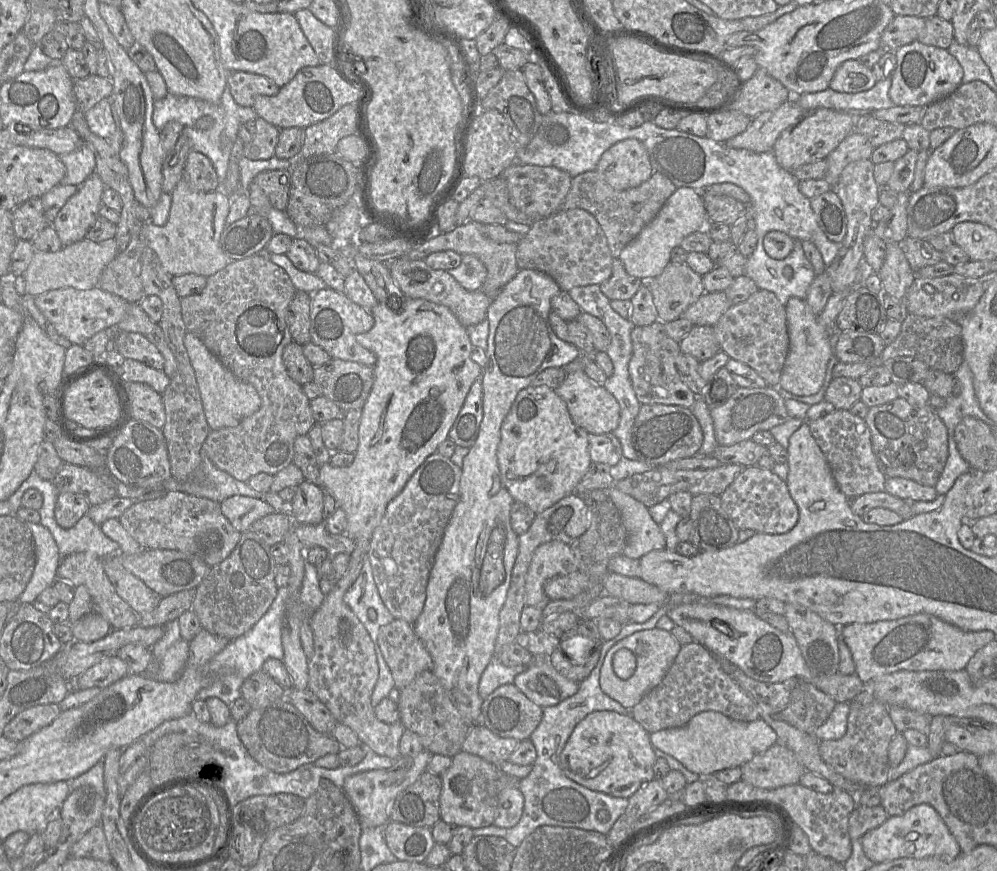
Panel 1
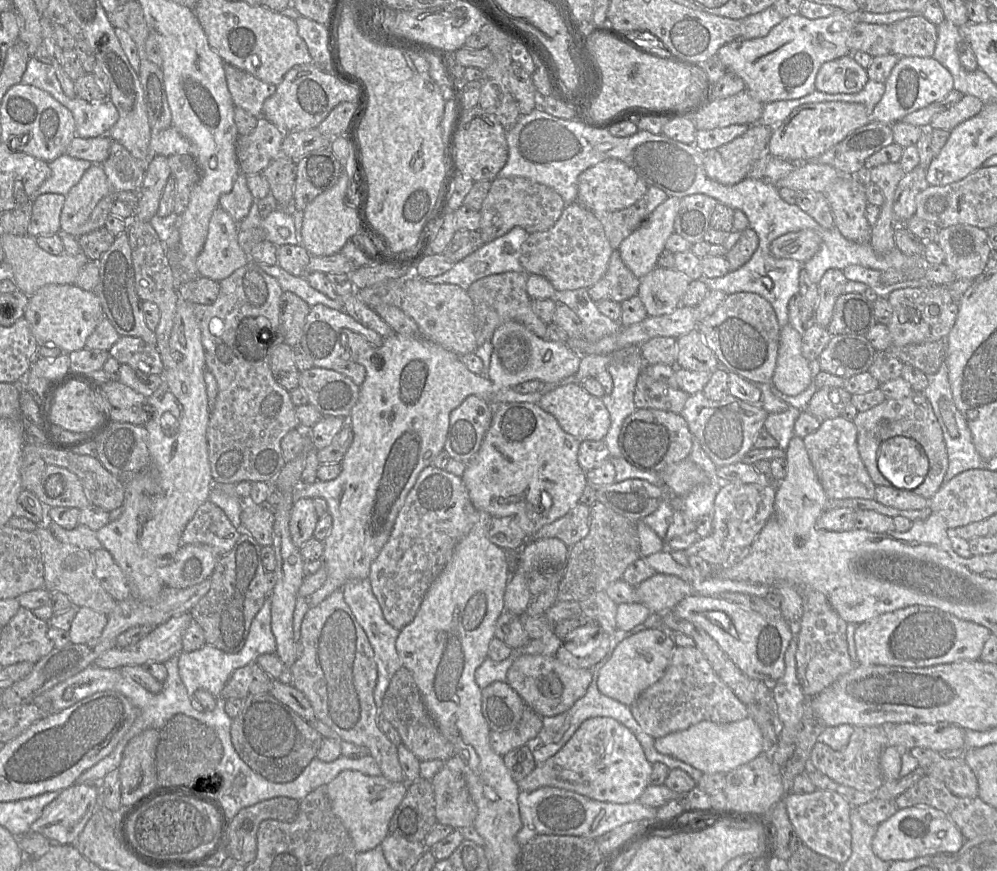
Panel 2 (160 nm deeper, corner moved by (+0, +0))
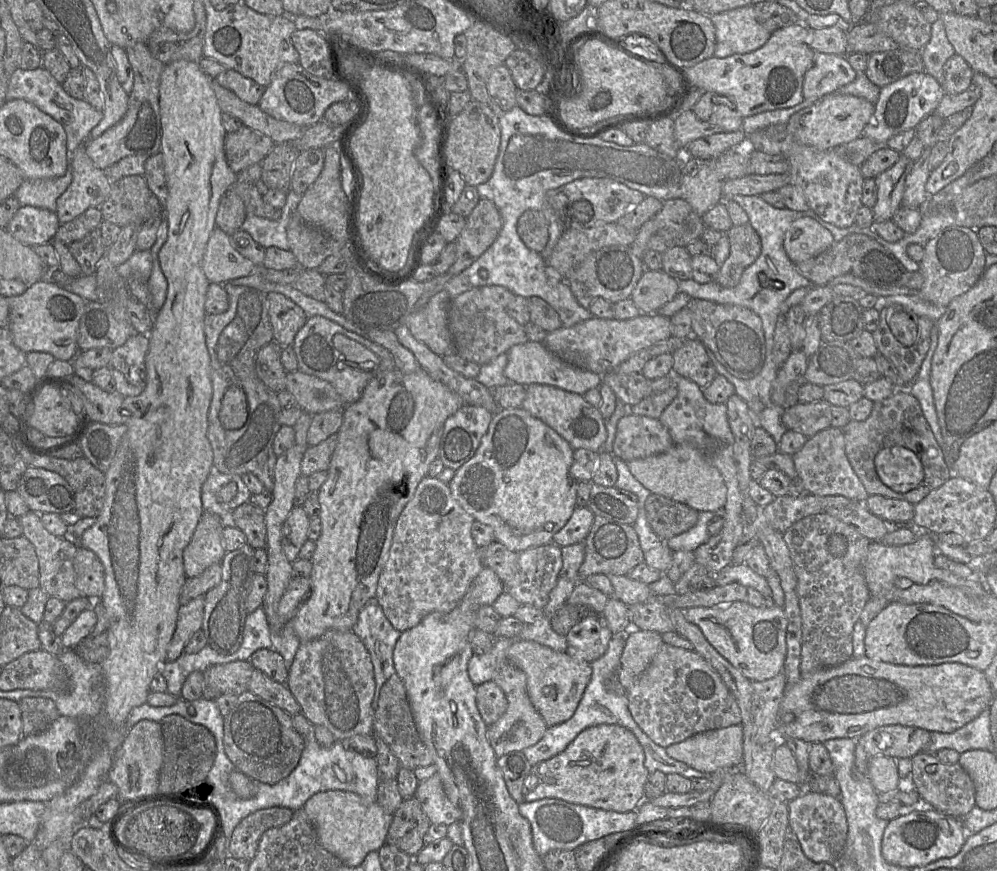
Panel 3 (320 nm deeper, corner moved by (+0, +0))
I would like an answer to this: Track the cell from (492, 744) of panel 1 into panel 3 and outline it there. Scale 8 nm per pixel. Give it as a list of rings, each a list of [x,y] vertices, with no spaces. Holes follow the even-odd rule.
[[[504,660],[498,663],[492,680],[503,690],[508,706],[505,713],[487,727],[487,737],[497,757],[536,744],[545,734],[547,725],[531,703],[526,685],[526,674],[515,665]]]

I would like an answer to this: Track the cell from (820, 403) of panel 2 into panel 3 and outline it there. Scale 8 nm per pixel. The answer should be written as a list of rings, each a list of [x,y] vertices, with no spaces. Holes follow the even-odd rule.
[[[824,399],[811,403],[797,403],[786,407],[781,417],[787,430],[811,438],[819,431],[831,427],[831,404]]]

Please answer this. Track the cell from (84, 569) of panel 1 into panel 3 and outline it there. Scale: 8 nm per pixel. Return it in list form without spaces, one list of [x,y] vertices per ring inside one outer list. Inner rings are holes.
[[[28,511],[17,518],[23,528],[23,536],[34,546],[39,561],[40,586],[49,596],[69,603],[82,597],[76,585],[76,571],[74,568],[74,558],[79,545],[66,541],[63,537],[51,534],[42,524],[40,515]]]

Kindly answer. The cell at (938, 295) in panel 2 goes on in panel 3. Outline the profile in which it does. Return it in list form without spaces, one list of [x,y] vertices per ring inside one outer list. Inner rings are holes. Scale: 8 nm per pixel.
[[[899,304],[884,307],[880,311],[877,328],[871,332],[878,353],[888,359],[897,369],[902,387],[909,386],[916,378],[930,348],[931,331],[937,325],[927,317],[912,314],[917,324],[917,340],[906,347],[894,337],[889,327],[889,320],[893,314],[902,311],[903,308]]]

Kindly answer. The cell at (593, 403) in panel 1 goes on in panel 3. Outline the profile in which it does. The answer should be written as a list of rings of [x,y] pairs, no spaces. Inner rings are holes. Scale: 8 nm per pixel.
[[[546,384],[526,386],[526,397],[521,407],[563,437],[571,447],[600,452],[607,439],[607,428],[599,408],[589,404],[583,395]]]

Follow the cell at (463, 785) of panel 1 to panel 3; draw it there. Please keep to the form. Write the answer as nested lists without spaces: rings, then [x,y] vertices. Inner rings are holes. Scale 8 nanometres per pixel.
[[[435,772],[431,777],[419,781],[414,795],[421,804],[431,824],[451,825],[459,822],[461,809],[447,797],[440,776]]]

